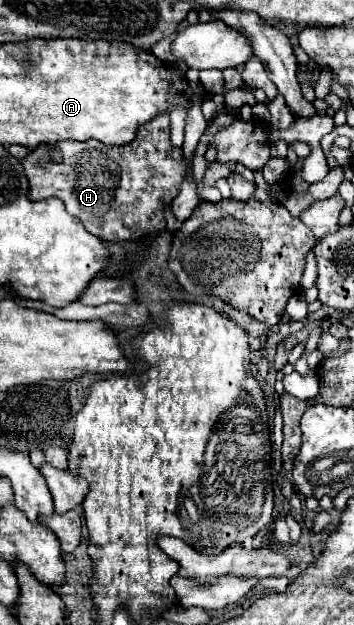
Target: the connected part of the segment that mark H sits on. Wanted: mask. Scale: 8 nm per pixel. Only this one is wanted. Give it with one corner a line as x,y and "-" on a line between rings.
167,112
157,114
151,122
139,126
137,138
131,144
107,146
99,140
55,142
49,148
49,158
61,160
61,164
57,164
53,172
45,168
45,180
33,180
33,188
37,188
37,192
49,192
49,196
63,200
67,212
77,216
89,234
107,242
131,240
149,232
165,230
163,210
161,210
161,220
159,220
159,204
163,208
163,204
171,202
179,194
181,182
185,178
185,164
183,164
181,148
175,148
169,140
169,114

